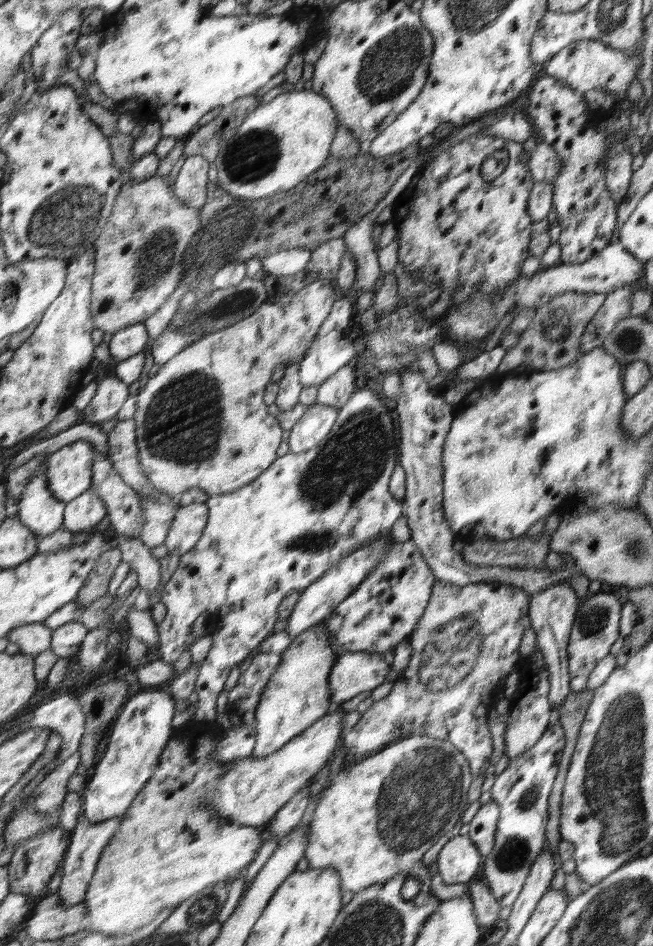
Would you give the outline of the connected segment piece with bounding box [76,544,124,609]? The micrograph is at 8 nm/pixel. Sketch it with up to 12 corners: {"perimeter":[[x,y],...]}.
{"perimeter":[[123,550],[103,556],[76,600],[81,609],[109,594]]}

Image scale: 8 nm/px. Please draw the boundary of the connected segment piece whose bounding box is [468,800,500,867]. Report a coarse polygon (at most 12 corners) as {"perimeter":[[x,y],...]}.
{"perimeter":[[490,800],[480,807],[468,835],[481,856],[494,844],[499,810]]}

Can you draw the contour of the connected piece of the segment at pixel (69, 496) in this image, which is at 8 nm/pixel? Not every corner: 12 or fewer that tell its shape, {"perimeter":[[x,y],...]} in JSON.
{"perimeter":[[80,440],[49,457],[56,498],[91,490],[97,452]]}

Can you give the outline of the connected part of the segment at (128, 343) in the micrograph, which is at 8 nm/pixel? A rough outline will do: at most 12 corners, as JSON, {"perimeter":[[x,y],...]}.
{"perimeter":[[145,323],[113,334],[112,354],[121,362],[145,352]]}

